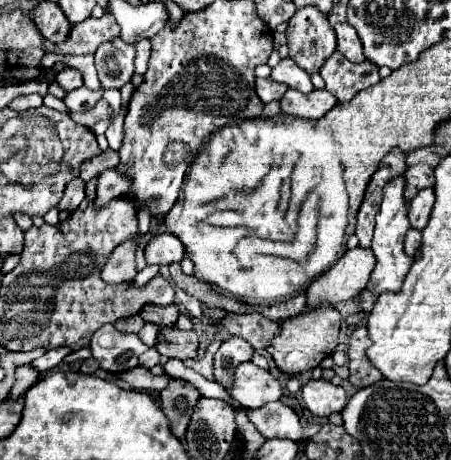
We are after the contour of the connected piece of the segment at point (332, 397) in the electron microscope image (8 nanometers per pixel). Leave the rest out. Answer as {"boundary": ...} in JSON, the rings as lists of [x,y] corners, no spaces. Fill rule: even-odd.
{"boundary":[[[325,379],[307,381],[301,389],[301,397],[305,407],[319,417],[329,417],[333,411],[341,411],[347,403],[345,389]]]}

